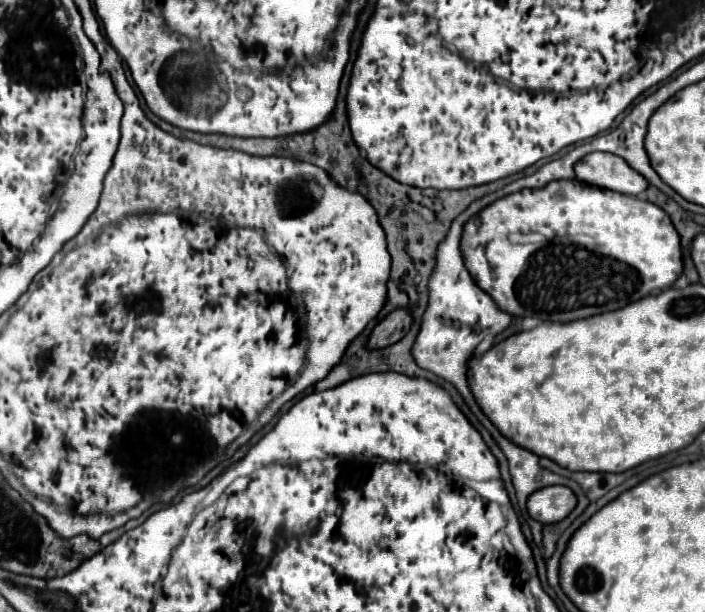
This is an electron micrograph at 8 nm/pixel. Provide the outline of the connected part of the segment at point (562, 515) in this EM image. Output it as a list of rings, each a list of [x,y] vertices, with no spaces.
[[[562,485],[544,487],[532,493],[528,499],[528,513],[544,525],[566,519],[574,507],[576,507],[574,491]]]

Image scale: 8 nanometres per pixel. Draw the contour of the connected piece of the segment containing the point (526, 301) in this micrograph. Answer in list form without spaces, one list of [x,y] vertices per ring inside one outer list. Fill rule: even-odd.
[[[562,179],[542,189],[524,189],[488,205],[464,227],[464,259],[476,283],[490,291],[492,299],[514,317],[538,317],[542,321],[576,321],[606,311],[616,311],[654,291],[674,285],[684,271],[680,235],[670,217],[654,203],[608,189],[592,187],[578,179]],[[510,233],[542,233],[552,237],[544,245],[510,243]]]

